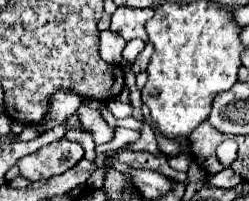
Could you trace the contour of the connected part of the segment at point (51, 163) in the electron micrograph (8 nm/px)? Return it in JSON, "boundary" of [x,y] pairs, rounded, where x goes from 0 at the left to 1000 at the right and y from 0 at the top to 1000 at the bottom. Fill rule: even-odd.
{"boundary":[[[241,692],[153,741],[145,761],[112,781],[88,781],[72,831],[80,831],[88,881],[120,900],[153,900],[153,891],[201,891],[217,871],[273,851],[329,781],[337,781],[337,741],[321,711]]]}

